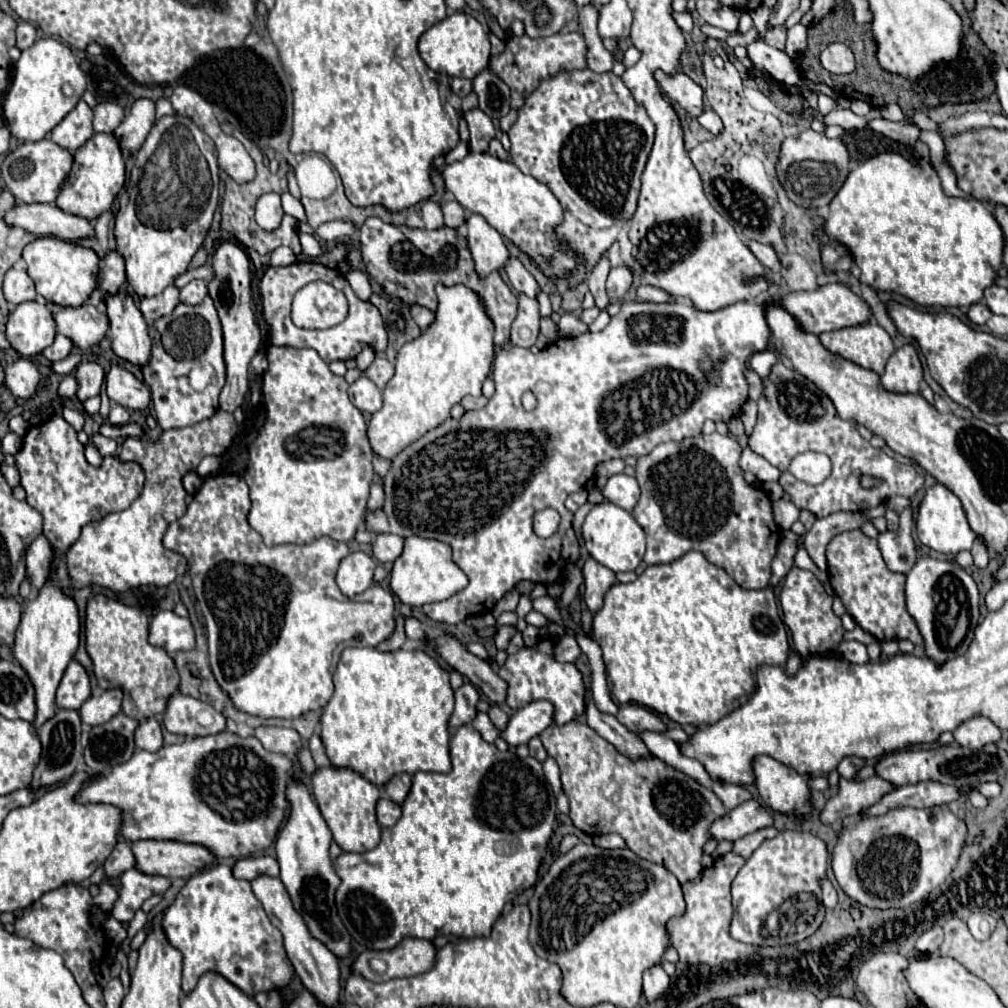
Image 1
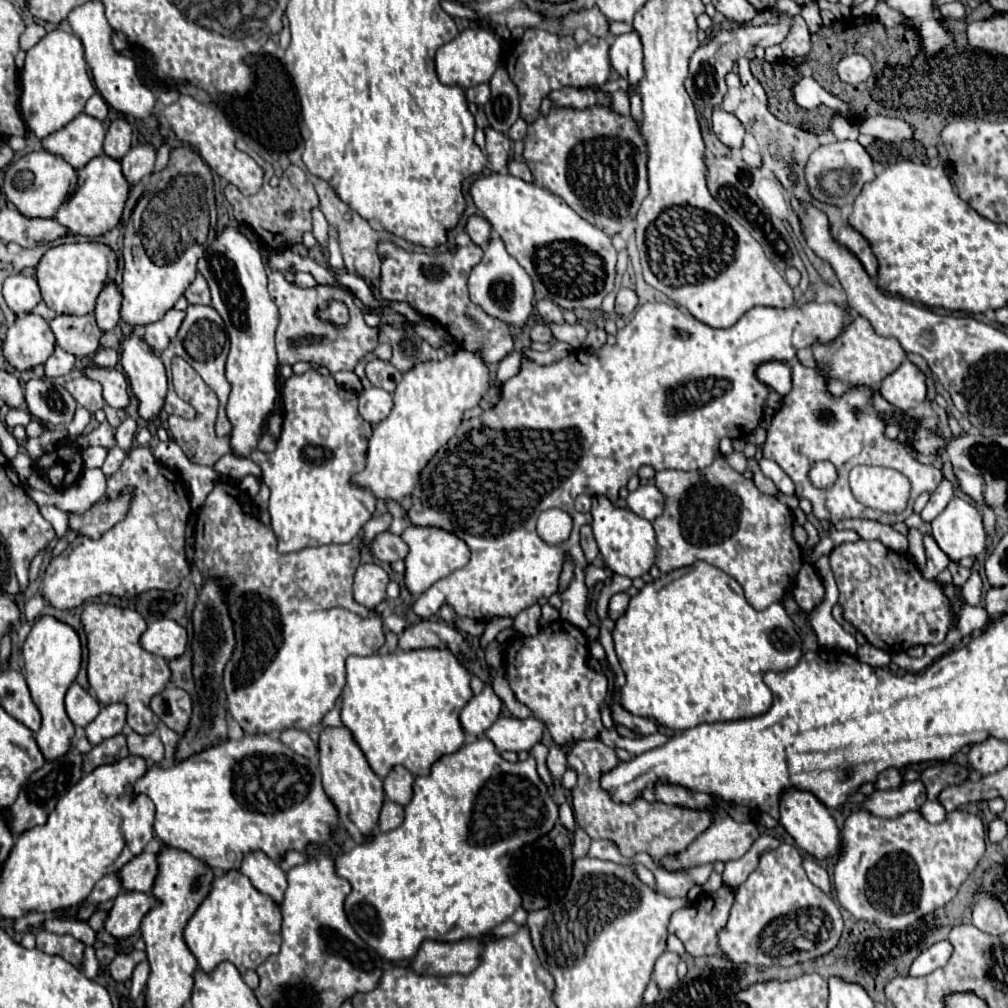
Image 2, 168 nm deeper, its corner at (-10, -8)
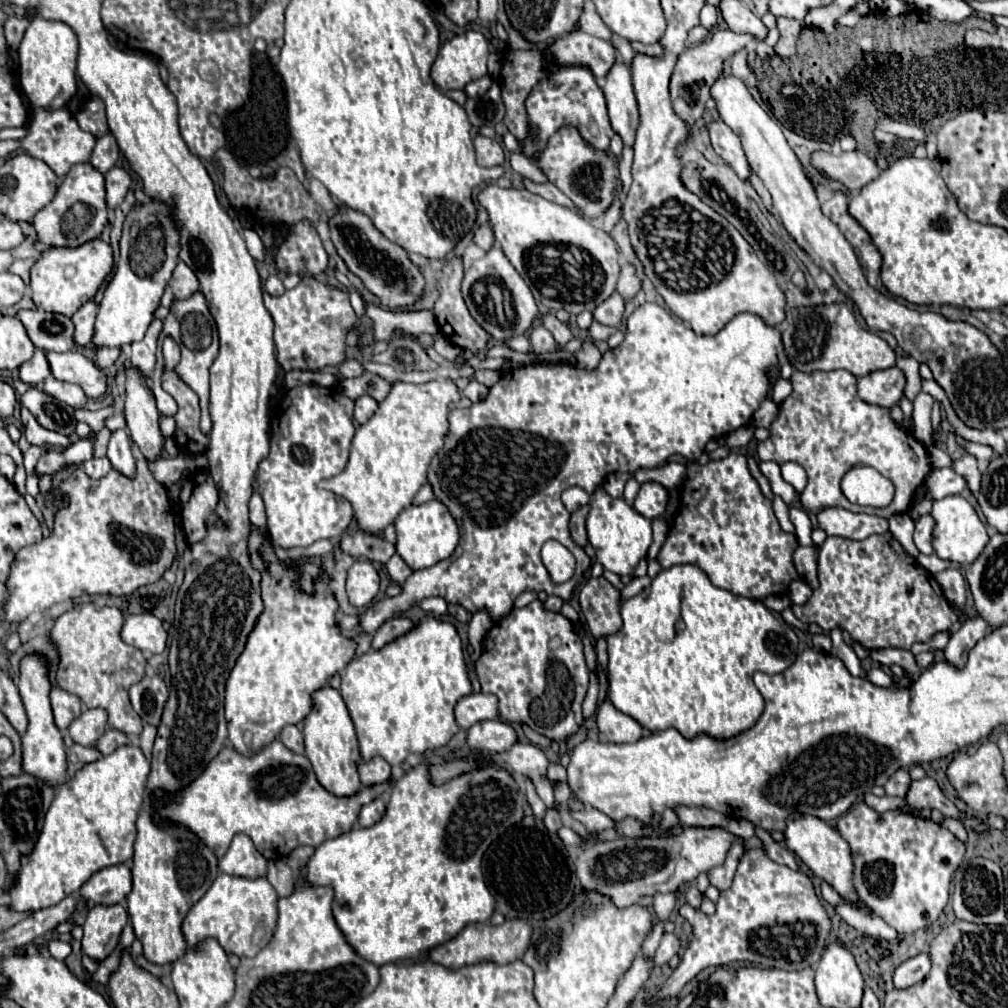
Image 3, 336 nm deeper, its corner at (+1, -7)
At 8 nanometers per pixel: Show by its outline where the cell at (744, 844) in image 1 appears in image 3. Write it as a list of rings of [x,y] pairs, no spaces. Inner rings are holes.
[[[734,841],[728,855],[726,855],[726,861],[708,871],[710,885],[714,885],[720,891],[726,891],[732,885],[732,879],[734,879],[734,873],[736,873],[736,867],[738,867],[738,861],[742,855],[744,855],[742,841]]]

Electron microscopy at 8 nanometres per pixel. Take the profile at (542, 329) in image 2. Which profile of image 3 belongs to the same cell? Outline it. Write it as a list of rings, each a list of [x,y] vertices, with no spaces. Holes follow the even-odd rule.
[[[536,325],[532,329],[530,343],[532,343],[532,349],[536,353],[550,353],[550,351],[554,351],[558,347],[558,343],[552,337],[552,333],[546,327],[542,327],[542,325]]]

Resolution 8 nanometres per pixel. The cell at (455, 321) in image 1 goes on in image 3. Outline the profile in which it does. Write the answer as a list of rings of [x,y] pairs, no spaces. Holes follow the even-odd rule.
[[[450,379],[422,385],[396,383],[374,417],[360,425],[352,439],[346,469],[322,481],[320,487],[350,501],[358,527],[364,533],[382,533],[402,509],[412,505],[414,495],[426,483],[426,471],[434,453],[442,449],[448,431],[448,405],[458,399],[458,387]]]

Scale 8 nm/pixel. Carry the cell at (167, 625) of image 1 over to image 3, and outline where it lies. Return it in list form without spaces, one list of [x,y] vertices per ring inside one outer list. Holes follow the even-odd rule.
[[[150,613],[128,615],[124,619],[120,637],[124,643],[138,647],[146,655],[162,653],[166,649],[166,639],[168,639],[162,621]]]

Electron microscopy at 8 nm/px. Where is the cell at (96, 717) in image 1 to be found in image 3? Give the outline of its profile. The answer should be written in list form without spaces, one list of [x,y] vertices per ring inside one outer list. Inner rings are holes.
[[[88,709],[70,725],[70,737],[78,745],[94,745],[94,741],[104,733],[106,729],[106,711],[104,709]]]

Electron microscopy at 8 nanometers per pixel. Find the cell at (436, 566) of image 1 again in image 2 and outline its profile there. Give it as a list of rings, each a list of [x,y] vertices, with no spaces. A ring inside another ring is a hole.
[[[407,526],[407,530],[401,534],[403,542],[409,546],[409,554],[405,558],[405,588],[413,594],[419,596],[433,582],[439,582],[441,578],[449,576],[453,570],[465,566],[469,562],[469,548],[463,540],[457,536],[439,530],[439,528],[419,528],[419,526]]]

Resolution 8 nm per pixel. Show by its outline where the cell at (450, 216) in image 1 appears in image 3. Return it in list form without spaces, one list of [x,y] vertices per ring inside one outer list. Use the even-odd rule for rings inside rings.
[[[482,225],[480,229],[474,231],[474,243],[480,245],[484,251],[488,251],[494,245],[494,233],[492,233],[490,225]]]

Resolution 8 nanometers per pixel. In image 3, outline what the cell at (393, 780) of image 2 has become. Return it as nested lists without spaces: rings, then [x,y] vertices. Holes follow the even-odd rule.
[[[372,757],[370,761],[358,761],[358,775],[362,785],[376,785],[376,783],[384,783],[392,777],[390,773],[390,765],[382,759],[382,757]]]

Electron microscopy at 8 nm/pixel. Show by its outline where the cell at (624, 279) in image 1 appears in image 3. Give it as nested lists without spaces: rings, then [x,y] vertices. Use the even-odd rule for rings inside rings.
[[[614,291],[610,295],[610,299],[606,299],[602,305],[596,307],[594,311],[594,321],[602,323],[602,325],[610,325],[610,327],[618,327],[624,315],[624,299],[618,295],[618,291]]]

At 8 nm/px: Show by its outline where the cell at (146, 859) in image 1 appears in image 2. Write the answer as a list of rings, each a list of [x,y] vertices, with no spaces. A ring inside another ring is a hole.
[[[143,852],[131,862],[127,862],[119,870],[119,878],[125,890],[137,890],[137,892],[151,892],[155,878],[159,874],[157,866],[157,854]]]

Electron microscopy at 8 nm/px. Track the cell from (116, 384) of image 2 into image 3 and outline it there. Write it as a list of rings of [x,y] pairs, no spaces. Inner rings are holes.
[[[70,349],[66,353],[48,351],[46,359],[52,375],[58,381],[66,381],[82,387],[82,391],[90,399],[98,399],[104,395],[106,375],[92,361],[88,361],[80,351],[76,349]]]

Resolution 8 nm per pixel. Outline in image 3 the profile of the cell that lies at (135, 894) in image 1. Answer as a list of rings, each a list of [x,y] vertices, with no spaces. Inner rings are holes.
[[[96,905],[88,911],[82,937],[82,953],[94,961],[104,961],[118,945],[122,927],[128,923],[122,905]]]

